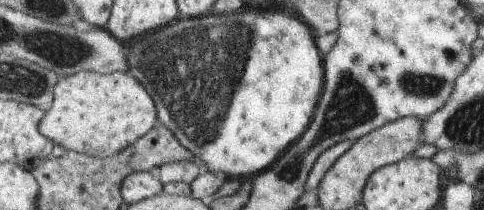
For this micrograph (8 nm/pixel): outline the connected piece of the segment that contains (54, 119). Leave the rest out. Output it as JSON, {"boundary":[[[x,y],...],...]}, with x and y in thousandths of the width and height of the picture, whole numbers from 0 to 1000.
{"boundary":[[[169,338],[149,367],[124,367],[112,510],[87,576],[87,633],[136,719],[227,757],[322,614],[322,576],[331,576],[322,500],[318,452],[273,348],[207,357]]]}

